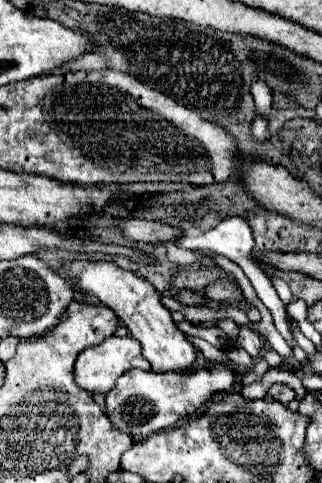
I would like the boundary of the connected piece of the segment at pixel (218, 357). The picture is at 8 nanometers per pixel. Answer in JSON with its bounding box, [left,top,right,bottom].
[187,336,230,364]

